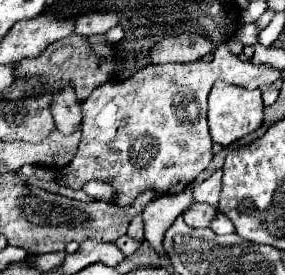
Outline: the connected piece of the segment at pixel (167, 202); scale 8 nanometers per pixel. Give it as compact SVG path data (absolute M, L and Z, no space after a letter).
M183 190L173 196L165 194L159 200L155 198L153 204L147 204L141 212L145 222L145 240L155 248L159 256L167 258L167 252L163 248L163 236L167 228L175 222L175 218L191 204L191 198L191 190Z

